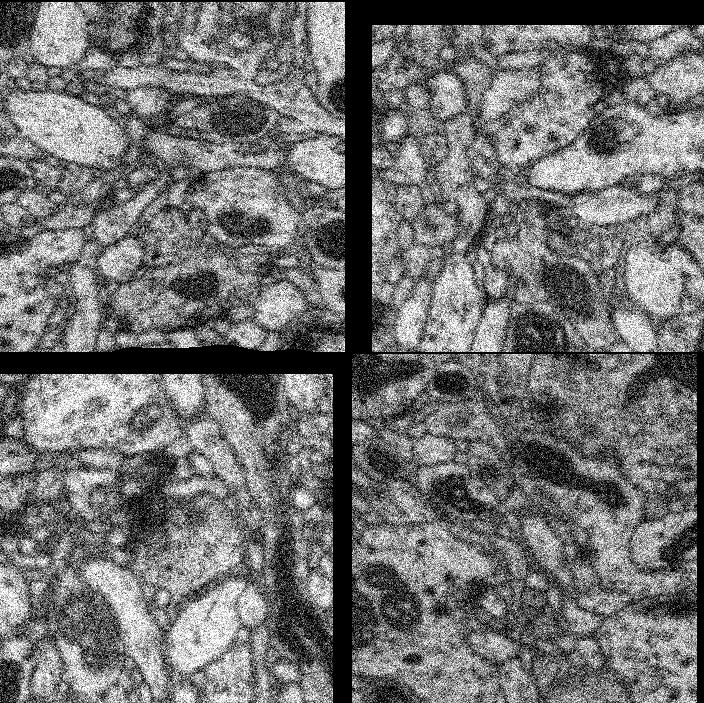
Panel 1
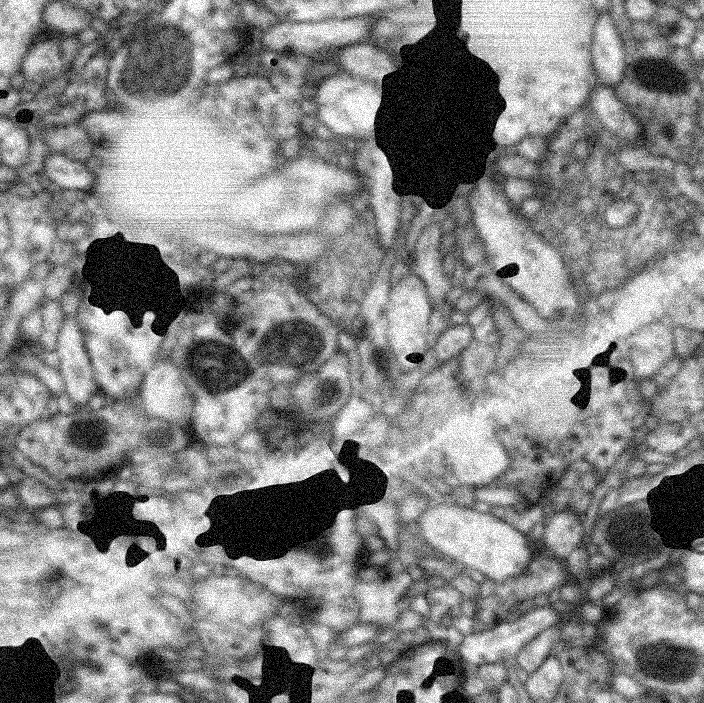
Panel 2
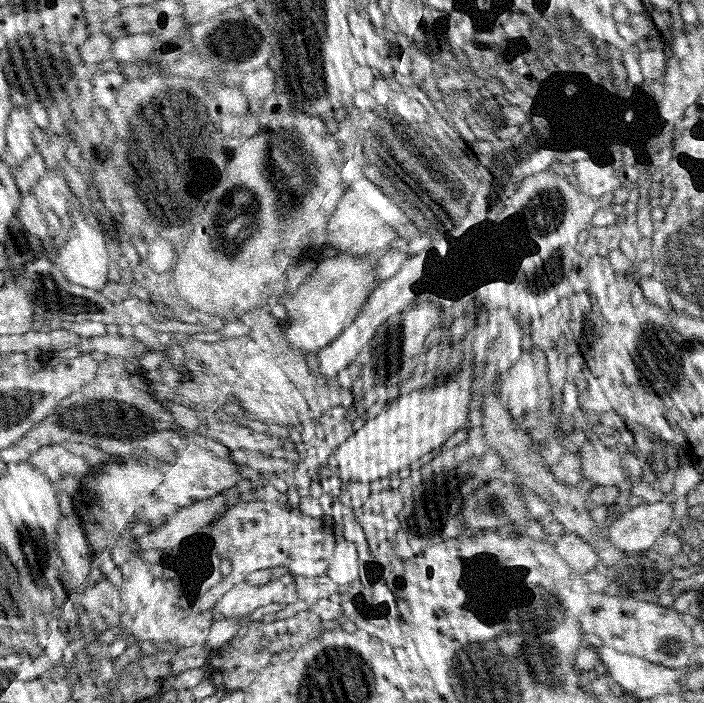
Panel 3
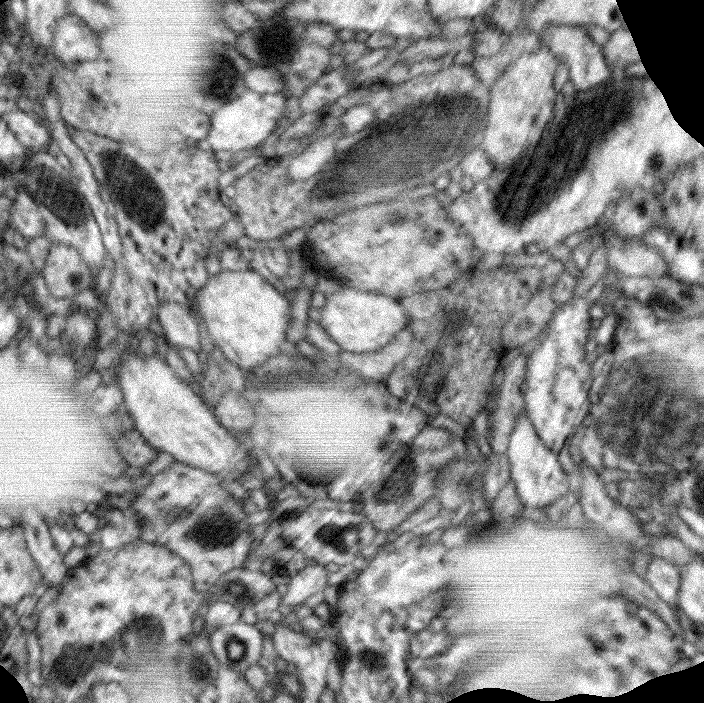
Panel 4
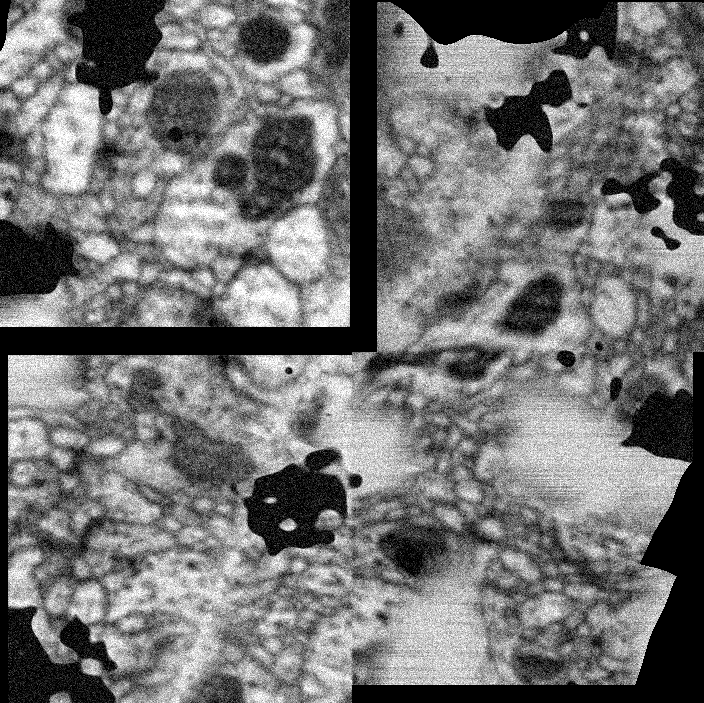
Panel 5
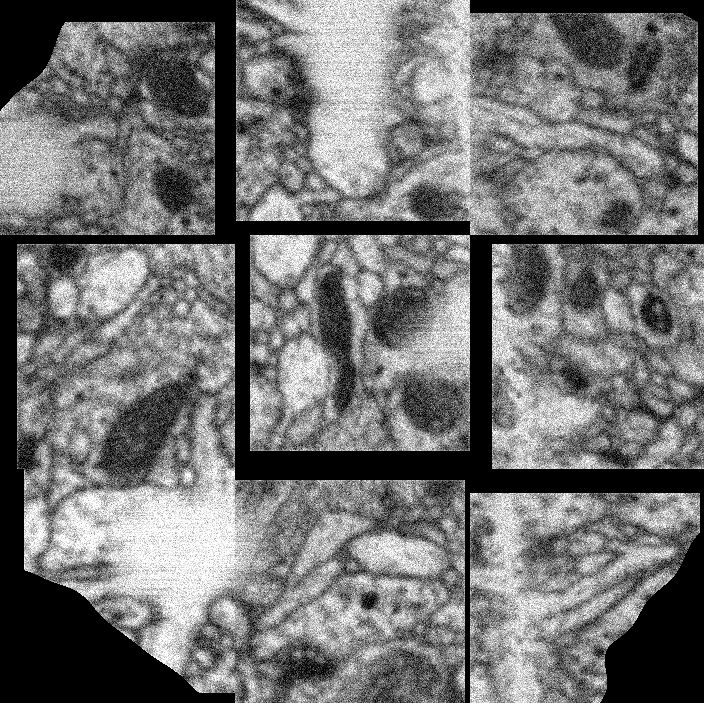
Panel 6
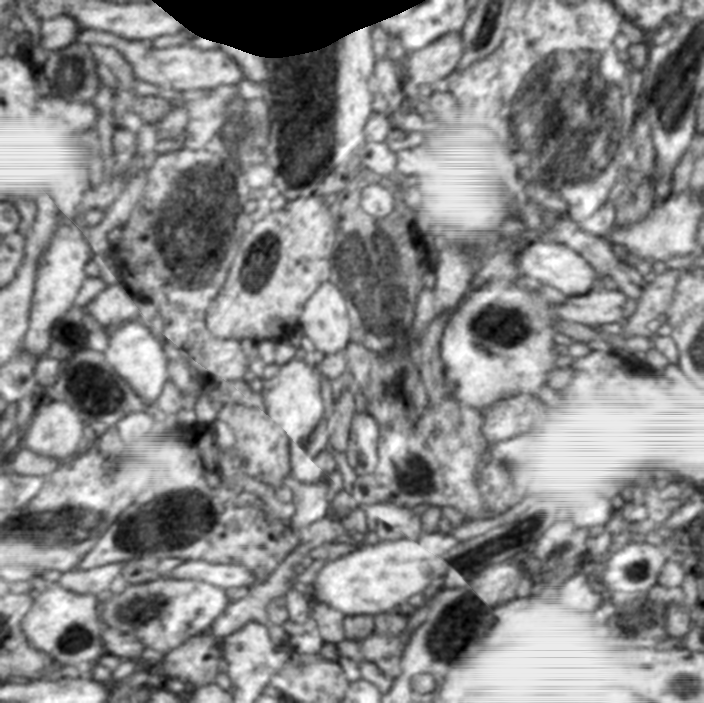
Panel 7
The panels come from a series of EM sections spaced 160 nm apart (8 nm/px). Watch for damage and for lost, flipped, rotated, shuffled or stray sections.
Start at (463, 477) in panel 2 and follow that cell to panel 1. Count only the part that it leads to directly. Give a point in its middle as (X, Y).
(60, 34)

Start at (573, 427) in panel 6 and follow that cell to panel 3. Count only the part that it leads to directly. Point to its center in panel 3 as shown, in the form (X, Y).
(601, 465)

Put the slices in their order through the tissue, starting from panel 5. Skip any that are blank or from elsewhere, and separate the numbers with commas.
5, 3, 7, 4, 6, 2, 1

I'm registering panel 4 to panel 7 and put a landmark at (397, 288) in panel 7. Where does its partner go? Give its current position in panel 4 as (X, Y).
(454, 381)

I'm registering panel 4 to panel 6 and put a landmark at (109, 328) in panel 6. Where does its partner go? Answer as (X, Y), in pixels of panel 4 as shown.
(276, 126)

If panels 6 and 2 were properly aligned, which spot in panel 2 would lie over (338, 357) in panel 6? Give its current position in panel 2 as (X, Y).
(377, 341)

